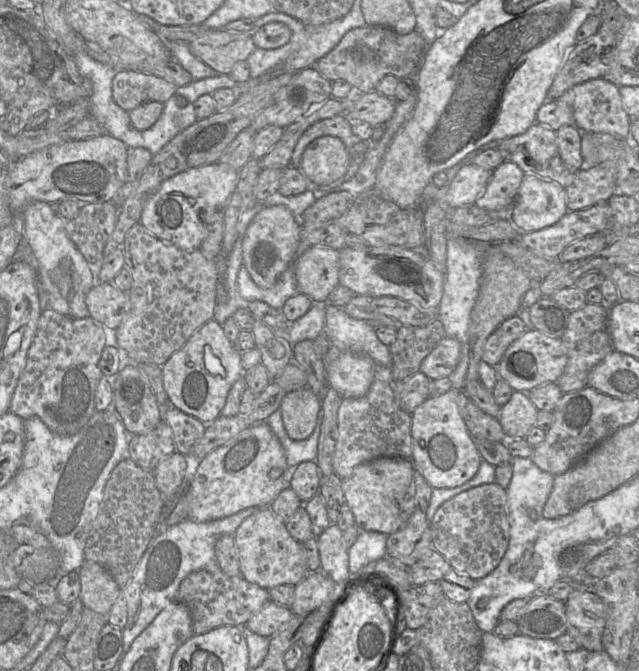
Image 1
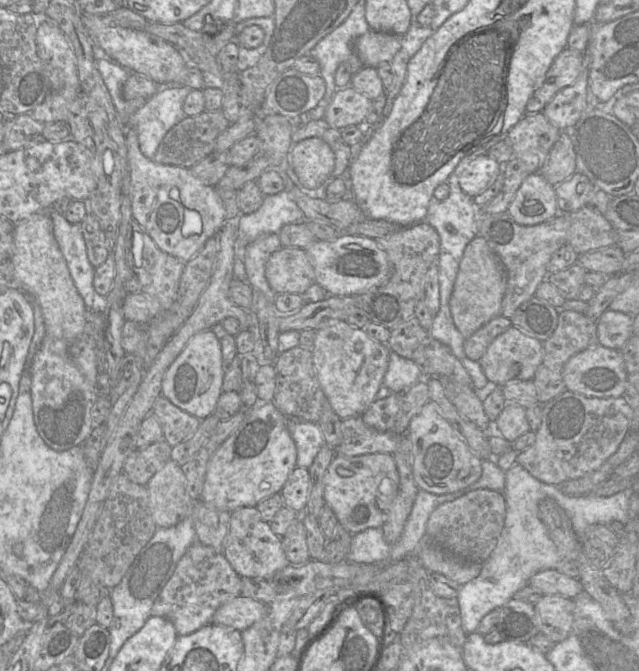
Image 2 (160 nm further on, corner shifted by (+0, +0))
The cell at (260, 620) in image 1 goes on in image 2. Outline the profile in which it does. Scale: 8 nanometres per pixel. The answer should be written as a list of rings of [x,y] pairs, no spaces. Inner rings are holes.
[[[239,595],[216,610],[212,623],[242,632],[264,617],[264,605],[260,601]]]

